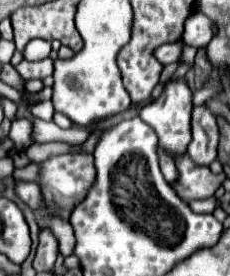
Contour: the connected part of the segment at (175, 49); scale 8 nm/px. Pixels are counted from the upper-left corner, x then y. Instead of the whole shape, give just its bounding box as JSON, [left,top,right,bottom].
[155,41,183,65]

